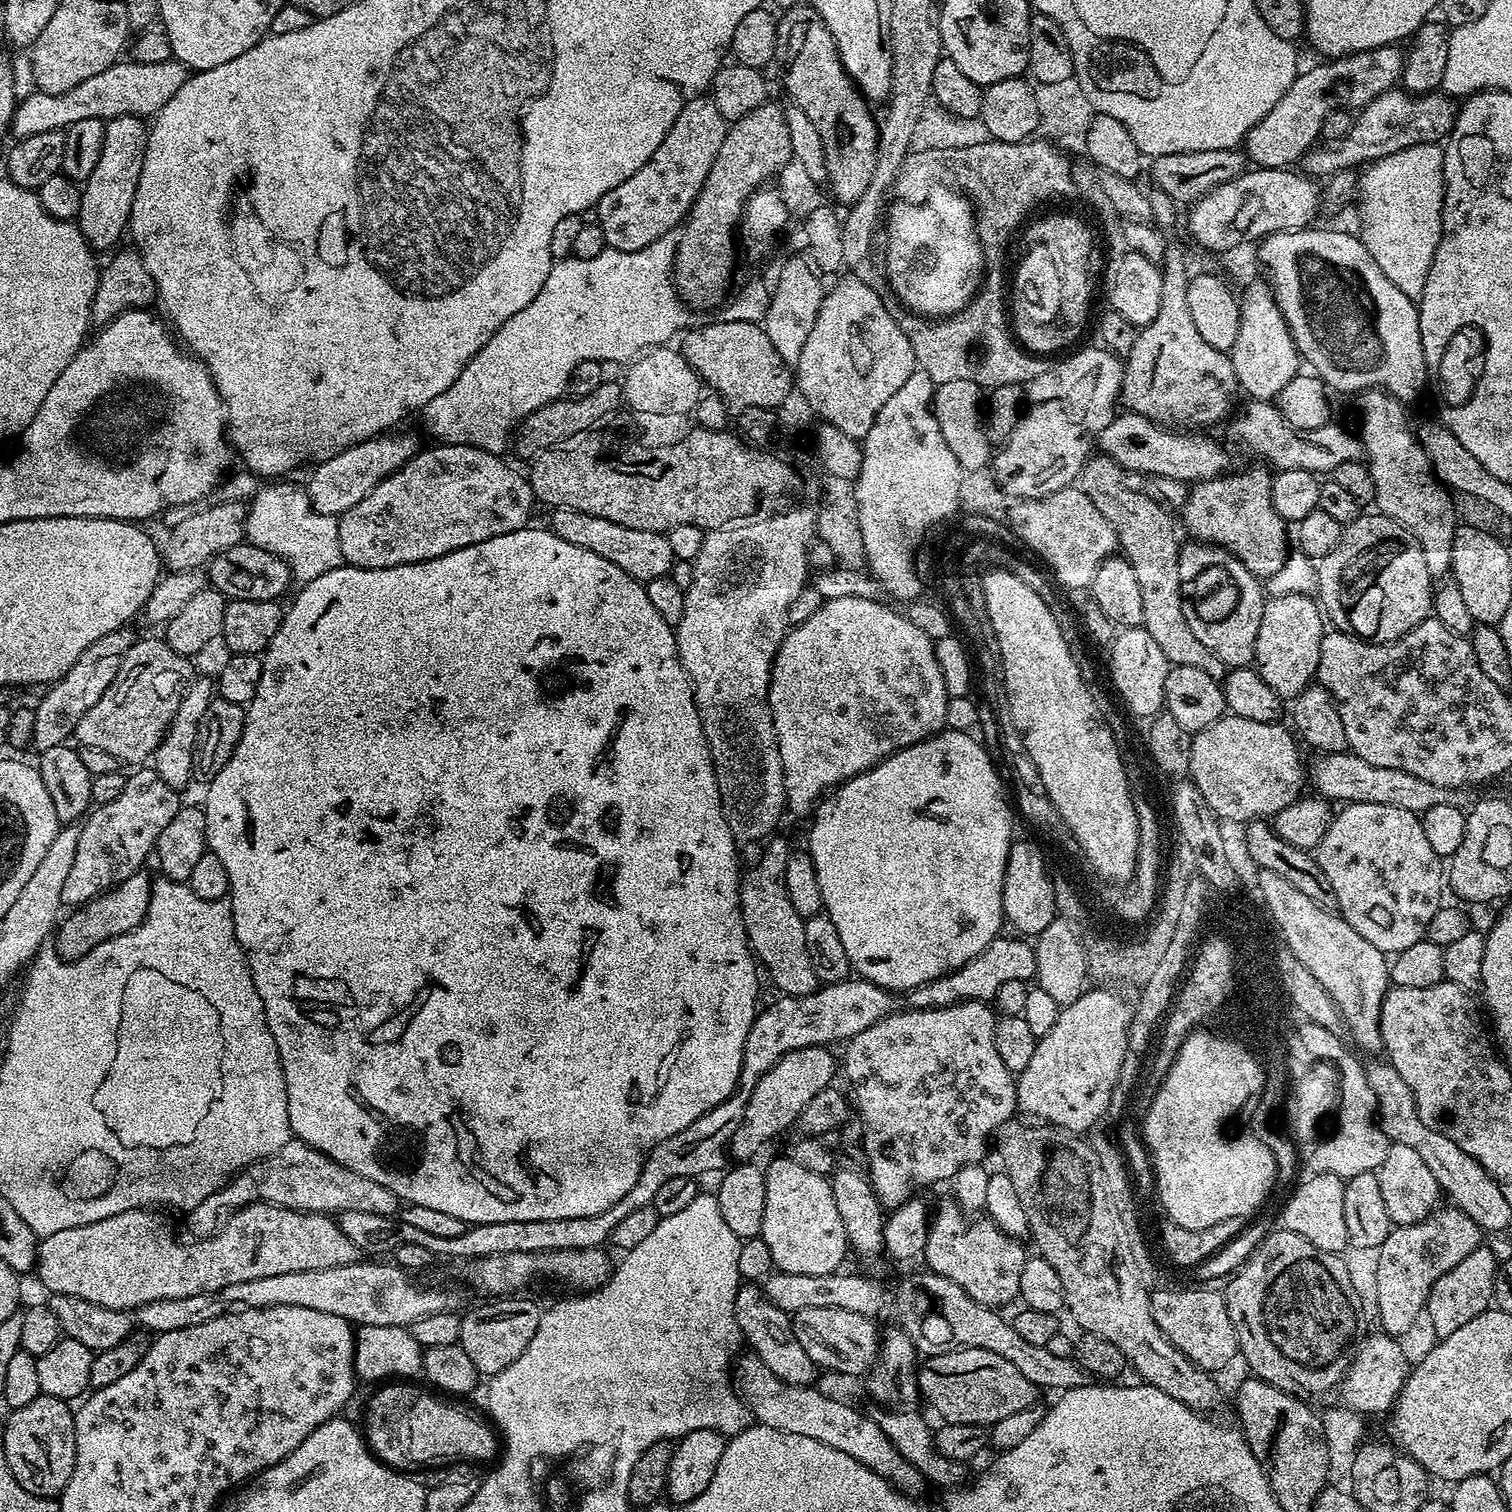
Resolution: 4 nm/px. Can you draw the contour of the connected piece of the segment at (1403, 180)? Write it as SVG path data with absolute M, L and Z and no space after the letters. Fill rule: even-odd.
M1440 144L1410 146L1398 154L1373 160L1359 173L1360 229L1358 235L1382 274L1410 299L1419 301L1434 250L1442 238L1444 210L1444 148Z

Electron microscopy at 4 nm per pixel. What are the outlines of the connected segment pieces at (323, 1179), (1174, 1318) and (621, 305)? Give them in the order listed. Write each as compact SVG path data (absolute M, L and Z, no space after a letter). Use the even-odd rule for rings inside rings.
M298 1138L290 1139L282 1150L237 1172L228 1183L223 1184L210 1198L198 1202L198 1206L187 1209L188 1228L196 1238L211 1236L231 1213L244 1208L247 1204L260 1201L265 1204L277 1204L295 1212L322 1212L339 1214L346 1210L366 1210L370 1213L393 1215L398 1201L386 1186L370 1182L366 1174L358 1174L342 1165L334 1157L319 1152L314 1146Z
M1160 1288L1151 1293L1150 1299L1154 1322L1158 1322L1162 1334L1166 1334L1166 1338L1170 1338L1170 1342L1178 1350L1182 1350L1182 1354L1186 1354L1186 1358L1190 1358L1190 1362L1194 1362L1197 1368L1203 1368L1209 1374L1216 1374L1219 1368L1224 1368L1232 1359L1237 1359L1238 1345L1234 1322L1230 1322L1230 1314L1226 1314L1223 1291L1215 1292L1212 1288Z
M675 231L662 234L662 238L658 238L658 242L650 242L650 246L642 246L642 250L634 250L633 252L623 252L622 250L614 250L605 247L604 251L595 255L594 258L565 258L557 260L553 263L550 274L546 274L546 282L542 282L542 290L538 290L538 294L534 294L534 302L530 302L530 306L526 306L522 310L518 310L518 314L514 314L514 318L510 318L510 322L506 322L494 334L494 338L490 338L490 342L486 342L486 346L482 346L482 350L478 350L478 354L474 354L474 358L470 358L470 362L462 370L462 374L458 374L458 378L454 378L454 382L446 390L442 390L442 394L438 394L438 398L434 398L422 409L422 417L424 416L424 424L428 427L428 432L433 436L433 441L442 444L461 444L462 446L474 446L478 450L486 450L497 454L507 453L508 439L513 439L514 429L522 423L530 414L534 414L534 410L538 410L542 406L546 406L550 402L561 399L568 392L568 379L574 372L574 366L578 366L578 362L586 362L587 360L598 360L605 365L620 364L631 362L641 355L645 350L653 346L664 346L669 343L668 340L672 335L683 333L685 330L693 327L693 313L687 304L680 299L676 287L674 285L674 263L676 260L676 242L678 236Z

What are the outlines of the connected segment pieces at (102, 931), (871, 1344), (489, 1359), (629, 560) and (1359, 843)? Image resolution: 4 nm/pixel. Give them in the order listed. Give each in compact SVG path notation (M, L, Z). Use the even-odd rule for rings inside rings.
M139 870L130 874L124 881L118 882L100 896L69 911L69 916L67 913L59 921L54 932L55 940L57 939L54 940L54 947L57 953L64 958L85 956L87 952L94 950L94 946L98 946L110 938L118 938L137 928L150 910L150 898L152 897L154 880L145 872L147 871Z
M807 1308L792 1316L792 1329L802 1342L802 1350L810 1354L817 1369L829 1368L832 1372L841 1372L844 1376L863 1377L876 1360L880 1350L881 1333L869 1317L854 1314L854 1310L837 1308Z
M492 1298L489 1304L480 1304L460 1316L458 1343L466 1354L470 1354L481 1377L491 1378L506 1370L506 1366L510 1366L510 1362L530 1346L530 1338L534 1338L534 1330L538 1330L541 1305L532 1300L516 1299L520 1298Z
M553 507L552 524L550 530L562 542L571 542L573 546L582 546L582 550L590 550L606 562L614 562L630 578L641 582L647 582L654 578L662 578L669 575L674 563L674 557L670 550L670 542L663 532L651 532L650 530L634 530L630 526L618 526L618 522L610 522L610 518L594 518L582 510L573 508Z
M1374 802L1344 804L1341 809L1341 812L1337 811L1333 815L1332 821L1328 823L1326 834L1320 839L1319 846L1314 849L1314 858L1319 862L1320 869L1326 874L1336 895L1336 908L1339 915L1343 916L1347 924L1354 926L1354 930L1358 930L1358 934L1362 934L1362 938L1366 938L1370 946L1378 946L1380 952L1395 954L1406 950L1406 946L1414 946L1414 942L1425 939L1426 926L1430 926L1430 918L1434 918L1434 914L1438 914L1438 910L1442 907L1442 901L1445 899L1444 892L1446 893L1446 868L1442 863L1442 857L1434 854L1430 841L1426 838L1426 830L1422 830L1420 816L1415 812L1398 810L1398 806L1378 806Z

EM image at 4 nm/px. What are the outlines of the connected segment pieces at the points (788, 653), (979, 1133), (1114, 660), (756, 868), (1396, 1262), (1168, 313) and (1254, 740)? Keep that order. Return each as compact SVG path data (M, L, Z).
M852 597L825 600L820 609L815 611L810 618L806 618L806 622L789 627L788 631L784 633L784 640L780 644L772 663L772 677L768 687L768 705L772 711L776 741L780 747L780 757L782 758L784 798L787 811L793 812L796 816L806 815L805 817L807 817L820 803L825 793L835 789L841 781L862 774L873 764L878 764L887 756L901 752L906 746L922 742L927 736L935 736L945 727L944 719L946 718L948 697L946 682L942 682L942 670L938 670L934 641L926 634L922 634L922 630L918 630L918 626L914 626L914 622L909 620L907 615L900 613L899 616L894 609L887 608L884 602L880 600Z
M962 1000L958 1004L951 1004L945 1008L914 1008L909 1007L908 1012L893 1010L889 1016L883 1016L874 1026L866 1026L862 1034L853 1036L843 1045L844 1060L842 1056L842 1072L848 1075L852 1083L851 1095L854 1097L854 1108L858 1117L864 1124L864 1144L866 1163L866 1175L872 1181L872 1188L880 1199L885 1209L891 1210L906 1201L913 1199L912 1187L915 1184L936 1184L939 1180L951 1181L952 1176L962 1166L967 1164L979 1164L985 1158L984 1151L990 1148L990 1141L999 1132L1007 1120L1017 1115L1016 1102L1017 1077L1010 1070L1006 1070L998 1050L994 1046L994 1030L998 1019L997 1013L988 1009L989 1005L983 1000Z
M1143 626L1120 628L1110 645L1112 657L1108 664L1112 667L1112 684L1116 687L1115 695L1124 699L1123 707L1136 716L1151 718L1164 708L1164 691L1166 690L1166 674L1169 670L1166 654L1158 647L1158 642L1150 638Z
M769 839L763 845L765 848L761 850L760 857L753 862L752 868L743 869L740 909L748 943L766 976L768 971L769 978L781 988L779 991L783 995L805 996L816 991L818 981L810 962L810 950L806 950L804 920L790 903L790 894L786 894L784 871L790 847L788 848L786 841L776 839Z
M1454 1206L1437 1207L1436 1211L1428 1213L1423 1220L1416 1224L1405 1224L1403 1226L1393 1227L1392 1232L1382 1242L1382 1246L1375 1253L1376 1256L1376 1308L1380 1311L1380 1325L1383 1331L1389 1336L1397 1338L1403 1337L1403 1332L1408 1332L1416 1324L1416 1319L1421 1319L1425 1311L1428 1295L1434 1286L1434 1282L1439 1276L1444 1276L1466 1254L1470 1254L1475 1248L1481 1247L1482 1233L1480 1227L1471 1220L1462 1210Z
M1173 242L1164 251L1160 273L1162 303L1158 306L1158 316L1154 322L1137 331L1134 350L1130 350L1123 361L1122 404L1125 409L1165 426L1177 424L1204 430L1207 424L1216 424L1224 415L1229 415L1232 395L1238 392L1232 357L1222 350L1214 350L1214 346L1198 334L1186 298L1190 279L1188 260L1183 250Z
M1225 714L1218 722L1206 726L1206 730L1193 735L1188 767L1190 779L1221 821L1233 820L1244 826L1261 818L1275 818L1282 809L1290 806L1290 802L1300 799L1306 788L1306 760L1304 764L1300 757L1301 745L1297 737L1282 725L1280 722L1250 722L1250 718Z

